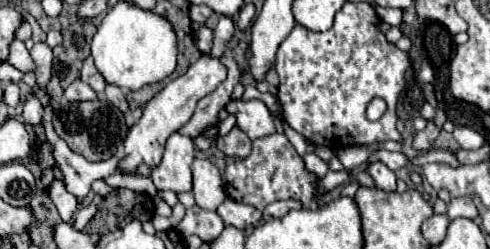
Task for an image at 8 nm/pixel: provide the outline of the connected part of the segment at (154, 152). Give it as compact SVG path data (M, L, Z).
M201 55L187 69L185 75L173 79L163 91L159 91L153 99L149 99L147 105L143 107L143 115L141 115L139 123L135 127L131 127L129 137L125 141L125 157L119 165L121 173L133 171L141 163L155 167L155 163L159 163L159 159L163 155L163 143L167 141L167 137L173 135L175 131L179 131L187 123L187 119L191 119L197 101L203 99L205 95L213 93L219 87L219 83L225 79L225 75L227 75L227 69L221 63L221 59L211 57L211 55Z

